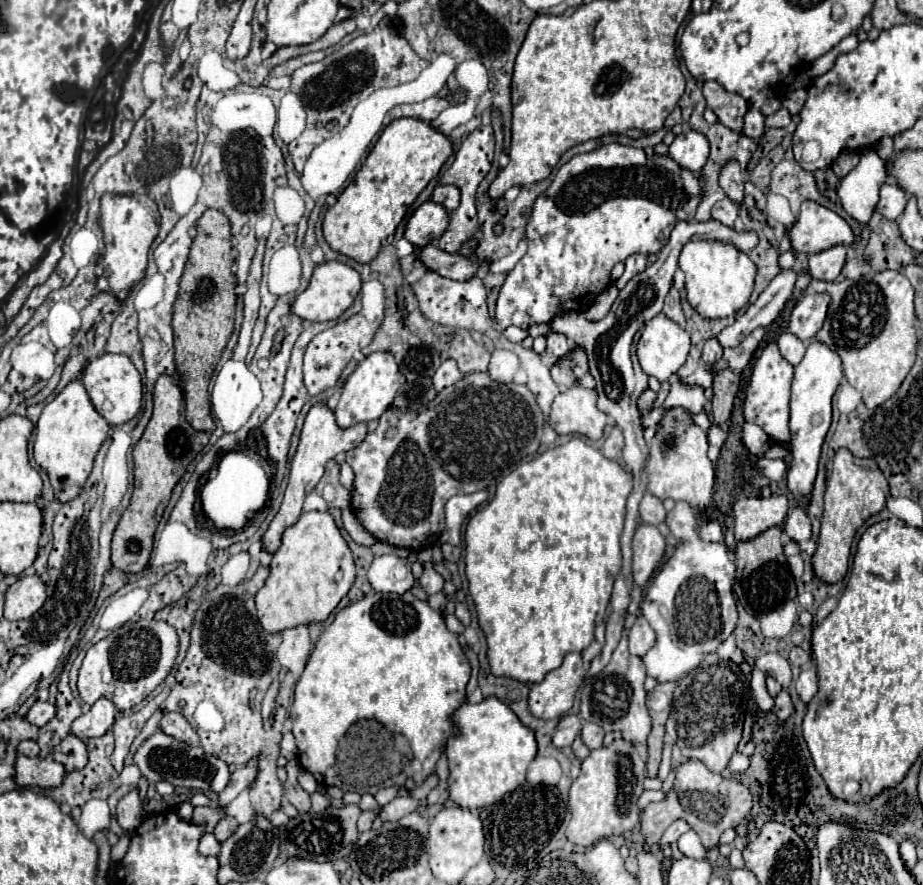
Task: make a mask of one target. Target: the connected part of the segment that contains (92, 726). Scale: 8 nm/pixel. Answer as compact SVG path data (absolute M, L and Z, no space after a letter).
M99 699L89 707L89 711L85 711L81 717L73 721L71 733L75 737L87 737L87 739L101 737L111 729L115 715L117 715L115 705L109 699Z

